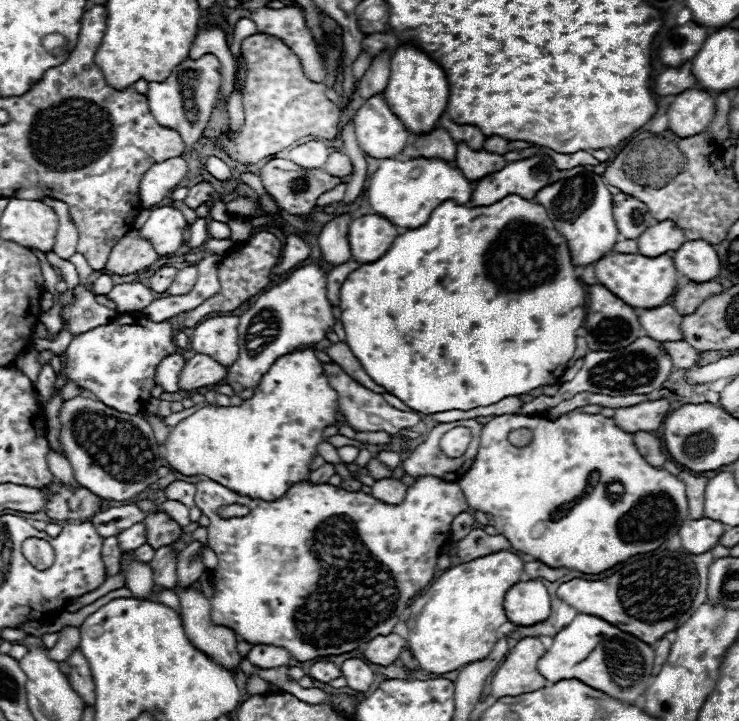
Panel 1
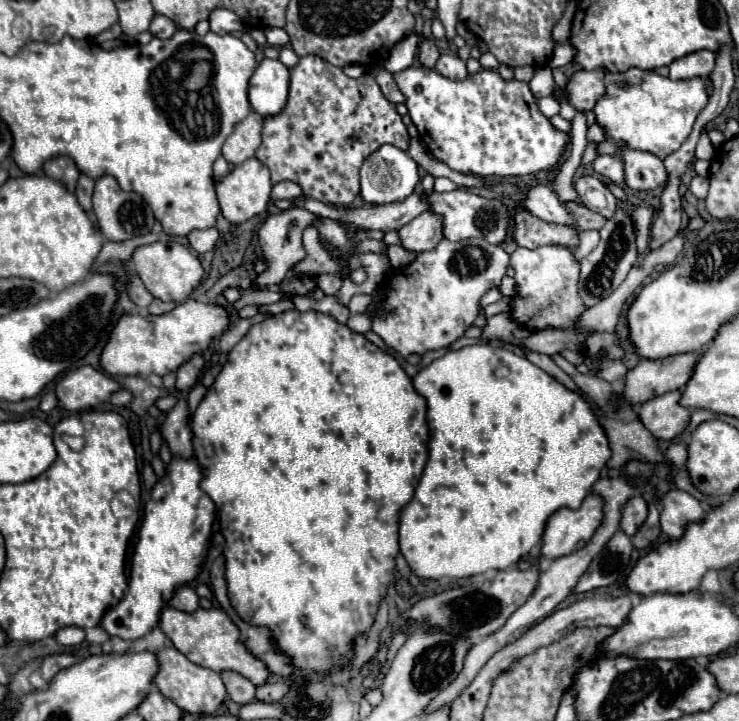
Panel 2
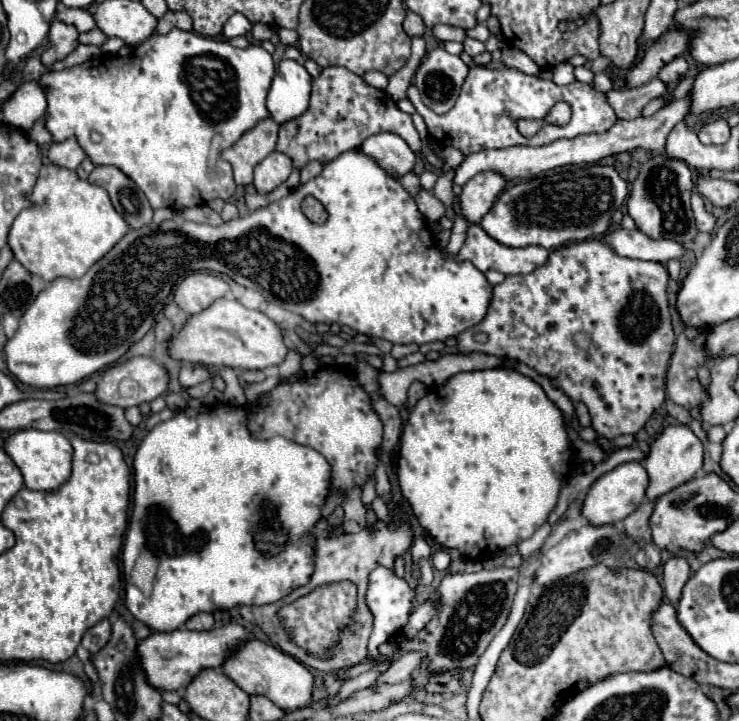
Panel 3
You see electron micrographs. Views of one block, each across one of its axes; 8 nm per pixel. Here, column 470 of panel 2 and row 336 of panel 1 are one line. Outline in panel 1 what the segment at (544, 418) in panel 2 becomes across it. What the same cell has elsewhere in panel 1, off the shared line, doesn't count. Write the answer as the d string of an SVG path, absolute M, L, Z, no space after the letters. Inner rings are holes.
M506 196L504 200L492 206L478 206L466 208L454 202L442 202L430 214L428 222L420 228L408 230L406 234L398 236L390 250L376 262L362 264L354 270L340 288L340 310L342 310L342 324L346 330L346 344L366 370L366 374L388 394L400 398L408 408L422 412L422 414L436 414L446 410L472 410L478 406L490 406L500 402L508 396L520 396L534 388L558 384L560 370L566 368L570 362L574 348L576 348L576 330L582 326L586 316L586 294L582 290L580 280L574 274L574 266L570 260L570 252L566 240L550 228L548 214L542 206L528 202L520 196Z

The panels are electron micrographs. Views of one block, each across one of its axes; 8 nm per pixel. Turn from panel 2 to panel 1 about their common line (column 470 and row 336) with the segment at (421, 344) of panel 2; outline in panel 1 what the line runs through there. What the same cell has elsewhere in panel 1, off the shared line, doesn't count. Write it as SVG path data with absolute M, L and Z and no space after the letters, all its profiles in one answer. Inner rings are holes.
M316 264L296 268L280 284L260 294L258 300L240 316L240 354L230 366L224 382L230 384L236 392L244 388L254 390L280 356L292 352L298 346L312 346L324 340L334 322L332 306L326 298L326 270Z

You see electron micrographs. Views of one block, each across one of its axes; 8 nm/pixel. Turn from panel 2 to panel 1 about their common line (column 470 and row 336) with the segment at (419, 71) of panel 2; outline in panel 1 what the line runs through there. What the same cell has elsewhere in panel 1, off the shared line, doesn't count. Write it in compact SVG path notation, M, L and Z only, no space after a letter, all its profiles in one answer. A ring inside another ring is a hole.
M130 314L118 316L110 324L74 336L66 350L64 374L106 406L126 414L140 414L152 398L156 366L174 352L174 328L170 322L152 322Z

